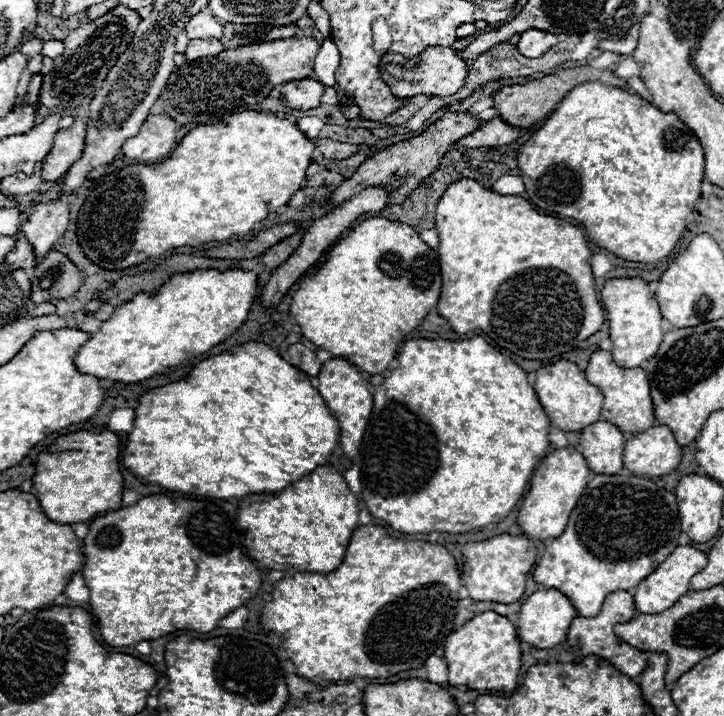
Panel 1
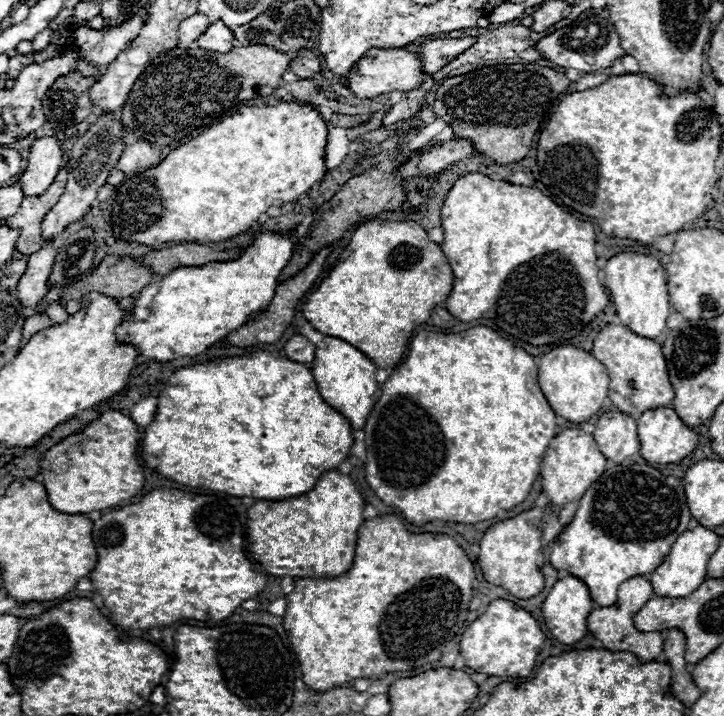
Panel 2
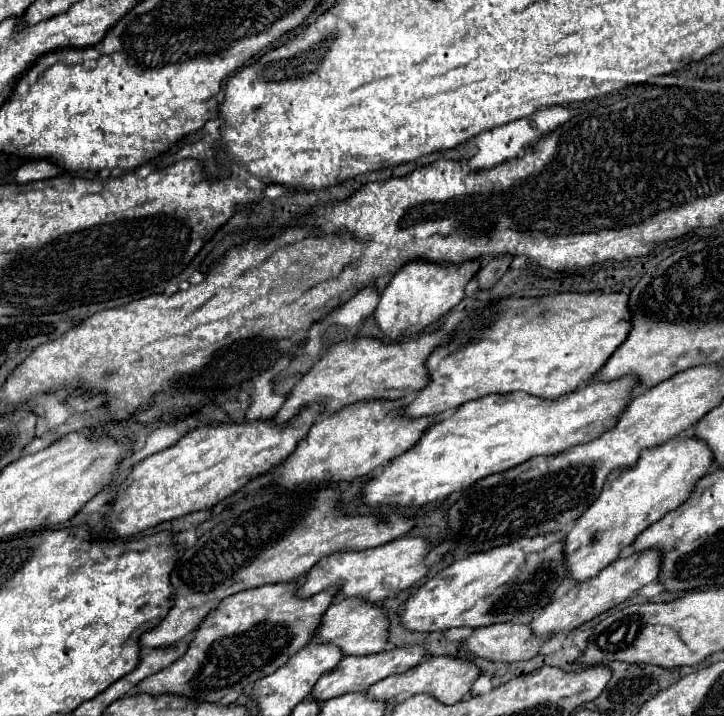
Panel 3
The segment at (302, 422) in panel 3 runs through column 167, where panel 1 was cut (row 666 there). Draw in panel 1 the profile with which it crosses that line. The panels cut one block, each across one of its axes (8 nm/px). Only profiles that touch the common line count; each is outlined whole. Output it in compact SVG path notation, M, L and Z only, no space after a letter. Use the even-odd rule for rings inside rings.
M492 610L482 612L446 638L444 658L448 662L448 682L452 686L464 684L472 690L514 690L522 666L516 626L506 616Z

